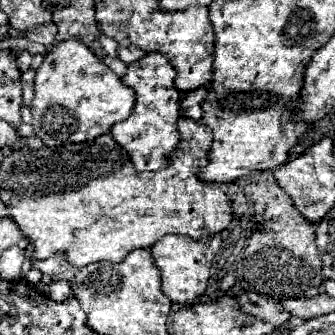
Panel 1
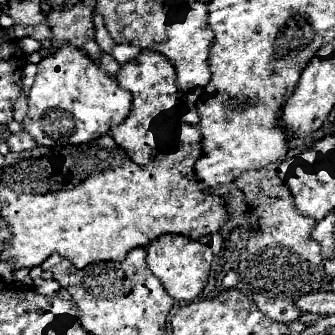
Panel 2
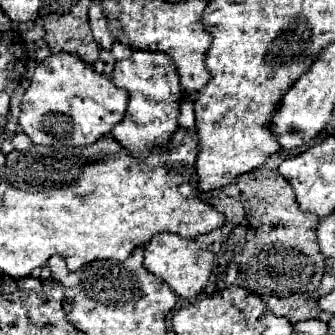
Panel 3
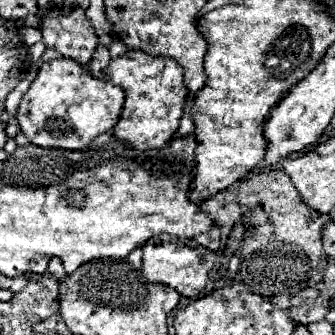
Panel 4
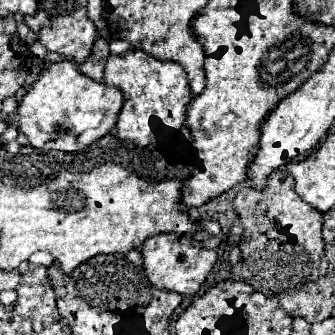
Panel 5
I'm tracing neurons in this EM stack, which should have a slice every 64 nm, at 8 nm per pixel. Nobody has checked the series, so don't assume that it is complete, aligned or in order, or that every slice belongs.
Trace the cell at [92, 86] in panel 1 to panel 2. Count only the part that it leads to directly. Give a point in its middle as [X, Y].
[73, 102]

